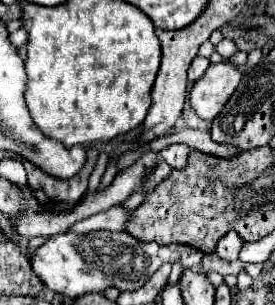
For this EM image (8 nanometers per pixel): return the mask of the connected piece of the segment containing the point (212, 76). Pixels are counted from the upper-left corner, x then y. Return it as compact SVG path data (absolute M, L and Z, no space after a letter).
M230 61L210 65L190 91L192 109L198 113L198 117L212 121L222 111L240 81L242 73Z

